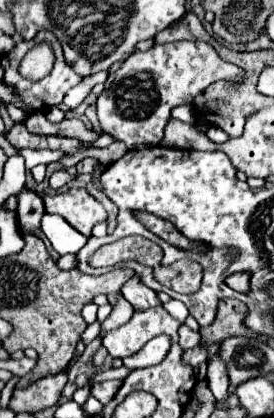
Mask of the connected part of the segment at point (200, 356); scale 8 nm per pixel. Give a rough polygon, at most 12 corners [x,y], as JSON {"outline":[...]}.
{"outline":[[201,347],[185,349],[181,361],[197,367],[207,361],[207,351]]}

